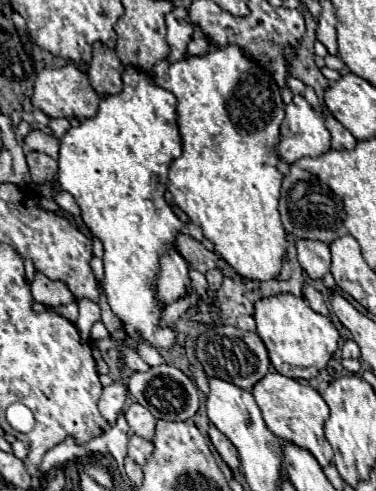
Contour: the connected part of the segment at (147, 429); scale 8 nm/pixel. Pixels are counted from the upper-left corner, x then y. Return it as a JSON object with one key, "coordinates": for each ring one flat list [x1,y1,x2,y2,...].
{"coordinates":[[130,404,126,408,126,420,128,420,128,426,134,434,146,438,146,440,152,440,154,436,154,428,156,428,156,418,150,414,150,410,146,410,144,406,140,404]]}

